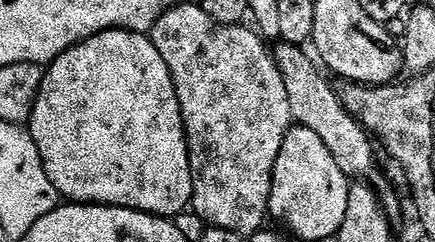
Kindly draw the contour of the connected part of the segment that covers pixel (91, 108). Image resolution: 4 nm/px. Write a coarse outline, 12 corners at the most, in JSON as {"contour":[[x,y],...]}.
{"contour":[[111,28],[38,96],[91,140],[93,204],[177,218],[193,198],[173,78]]}

